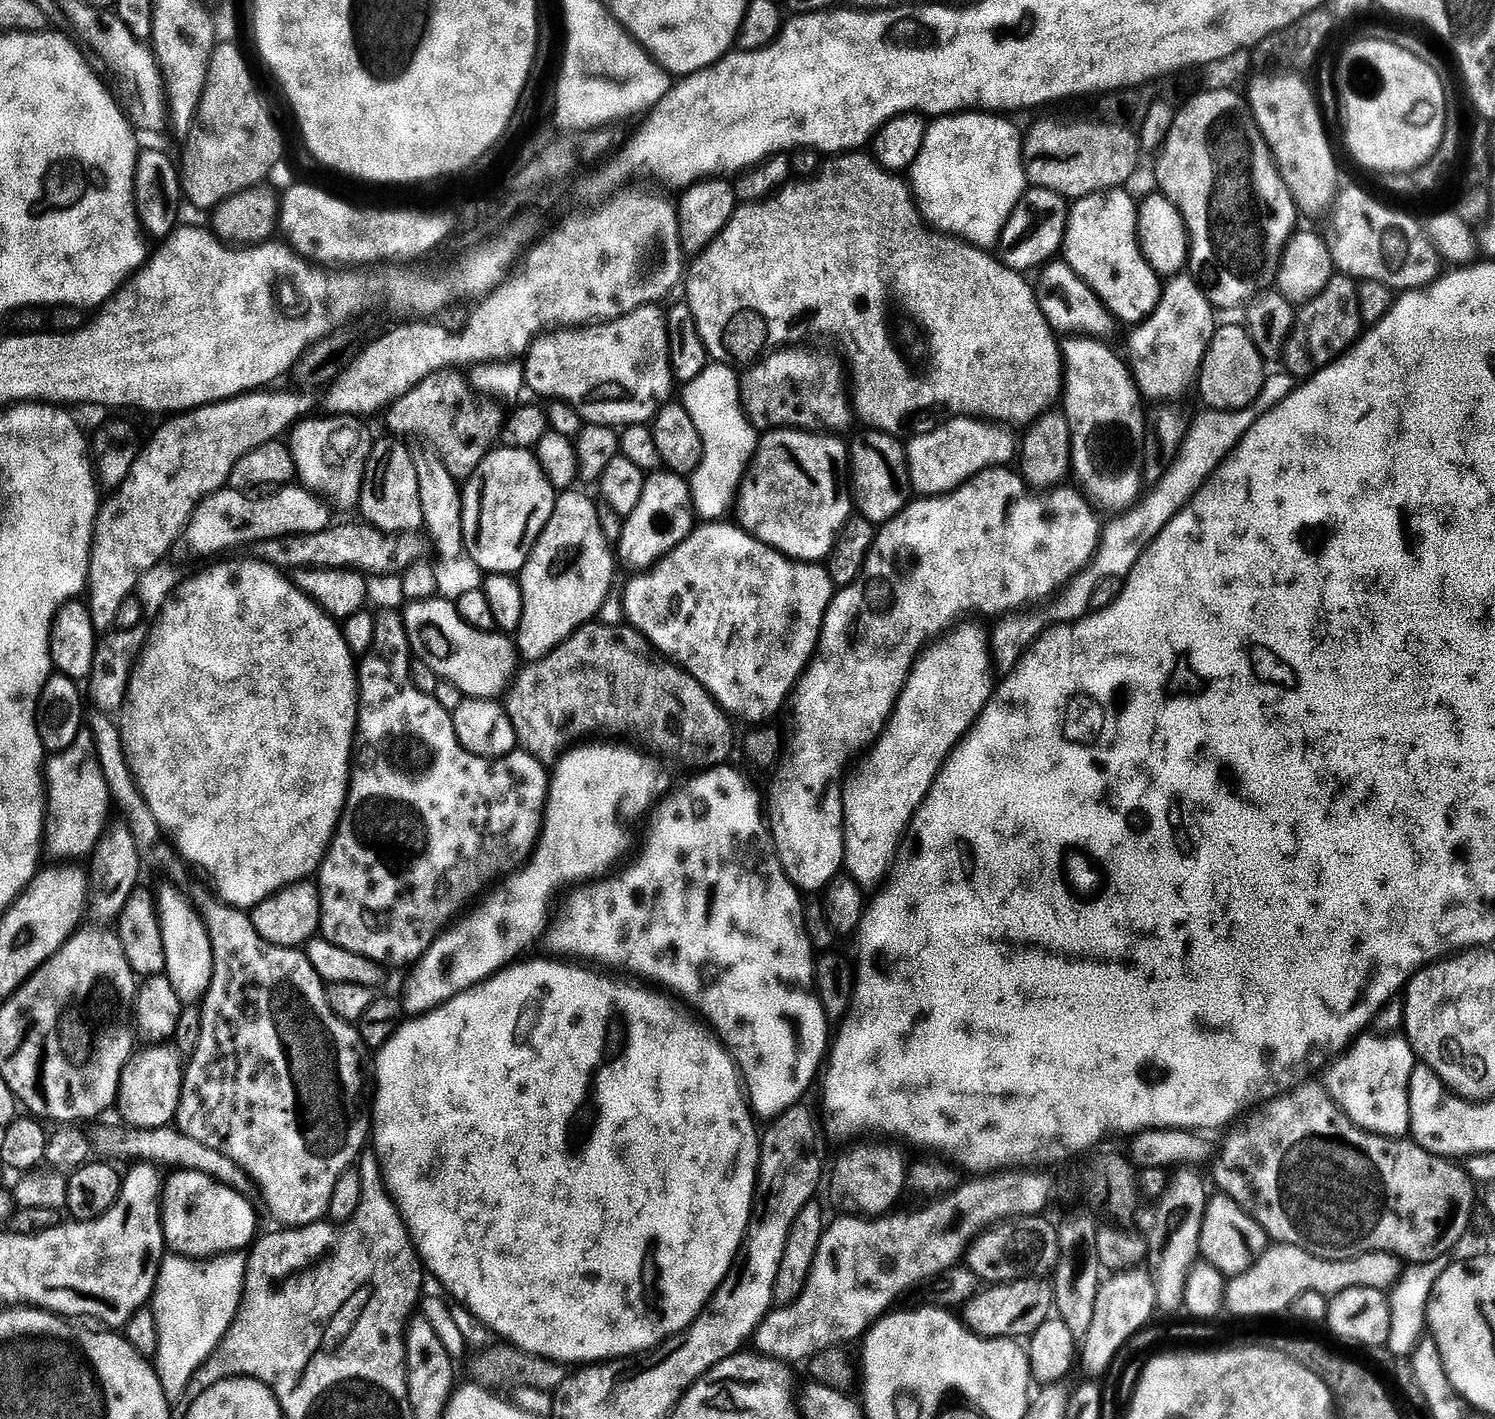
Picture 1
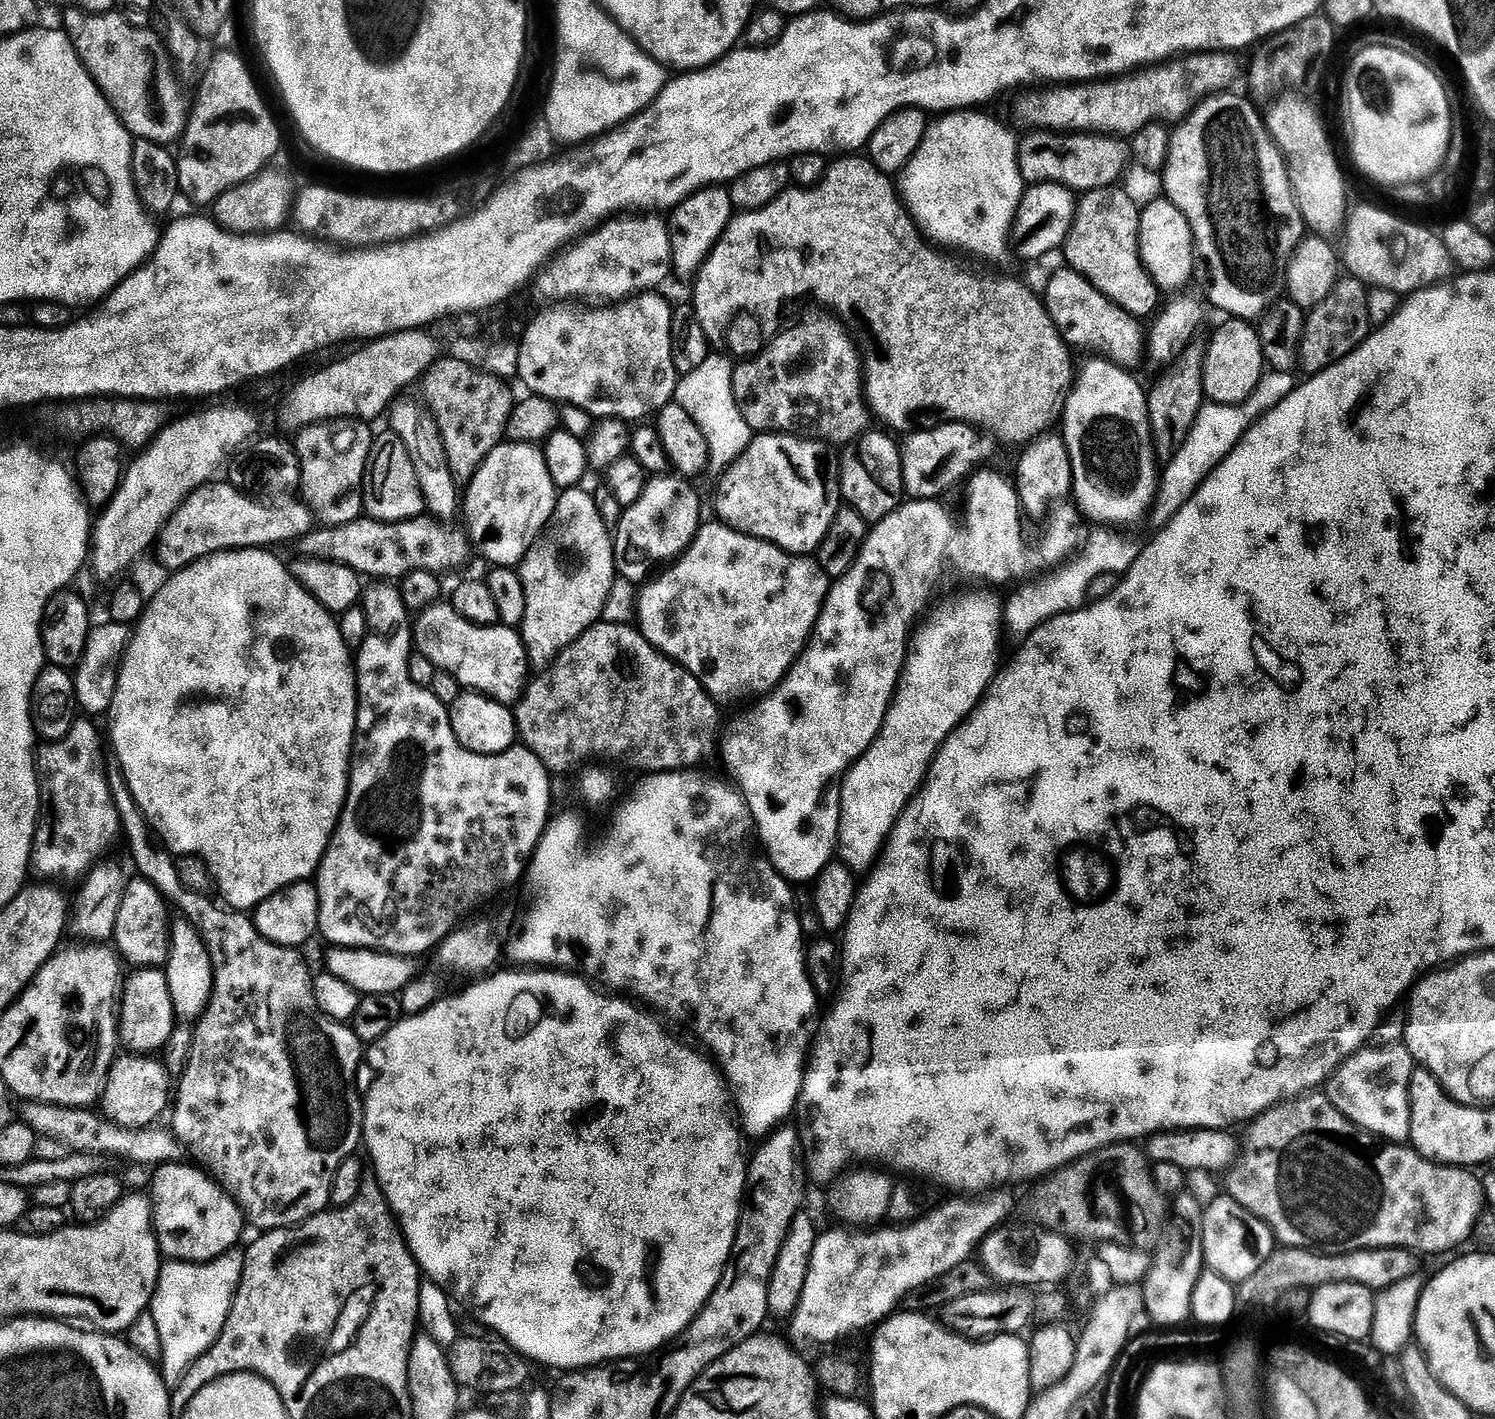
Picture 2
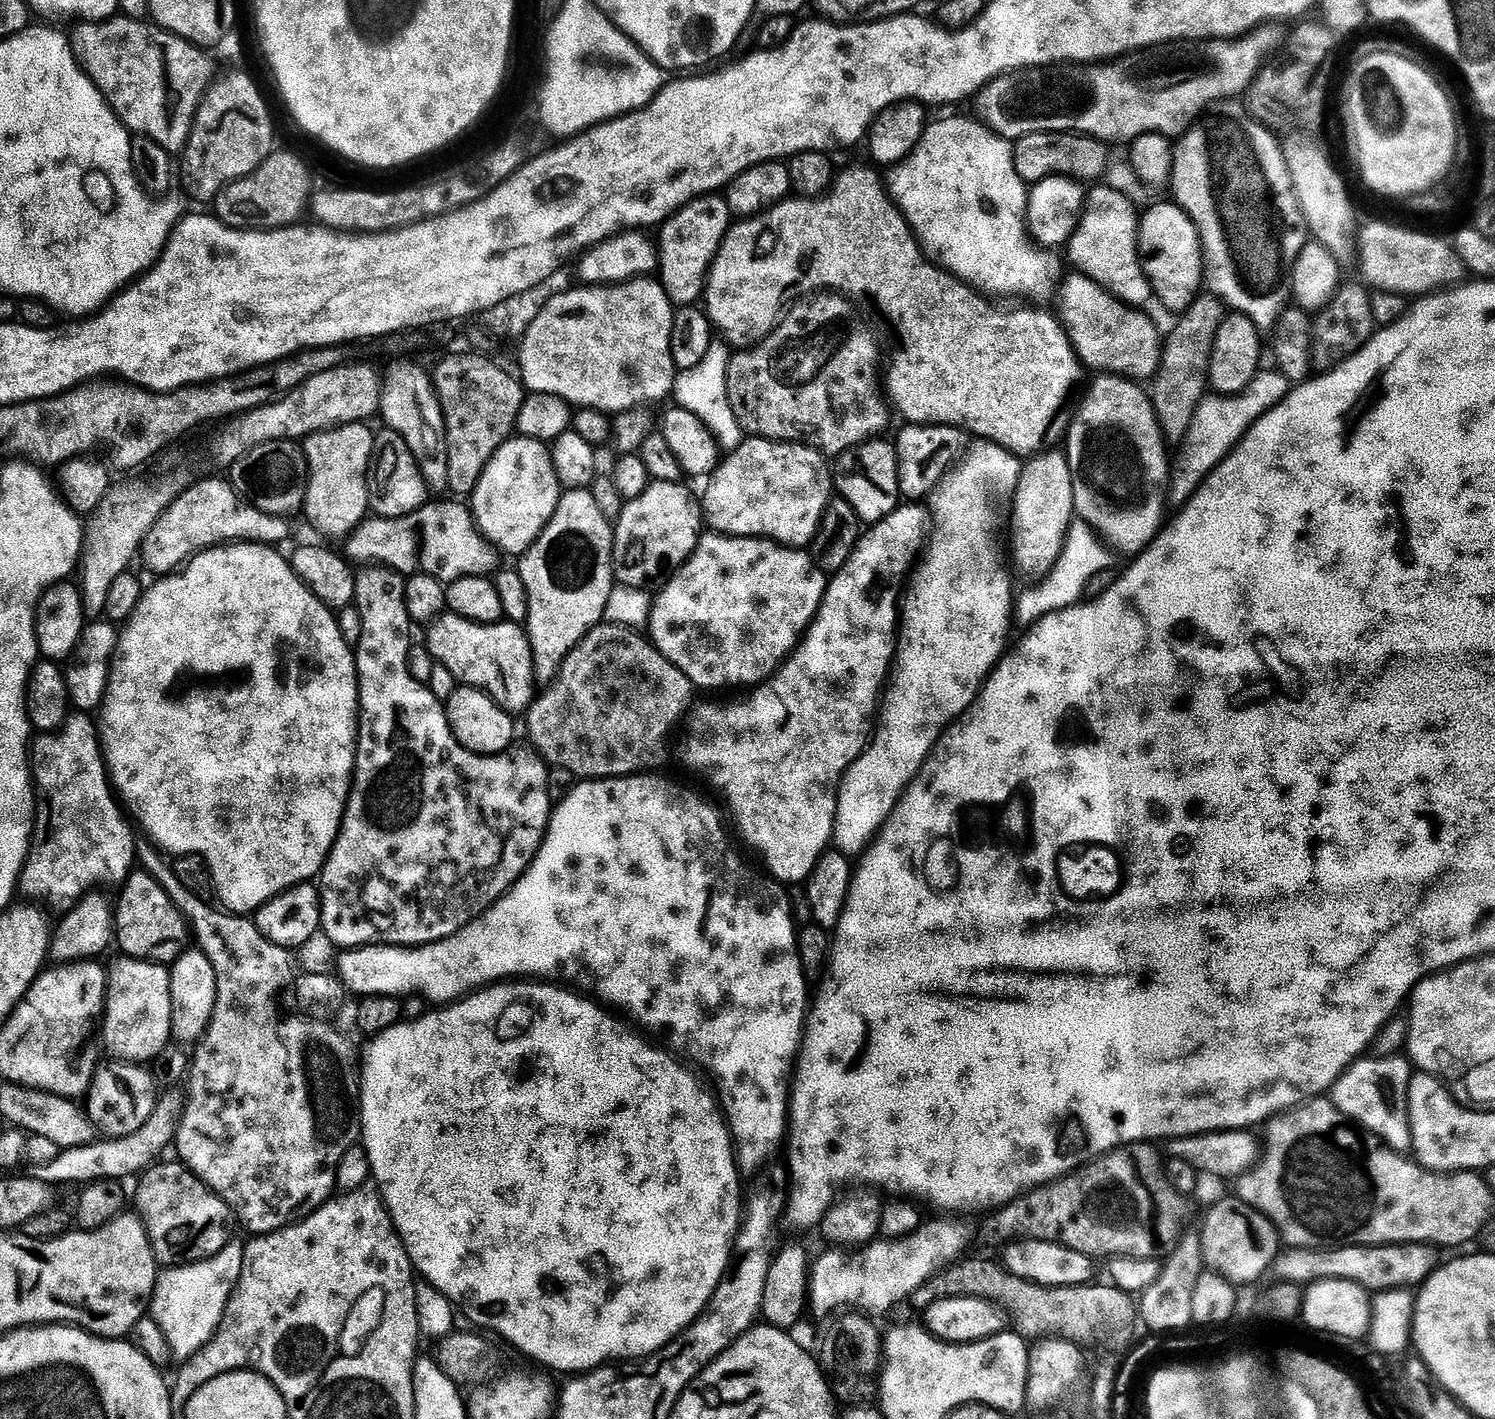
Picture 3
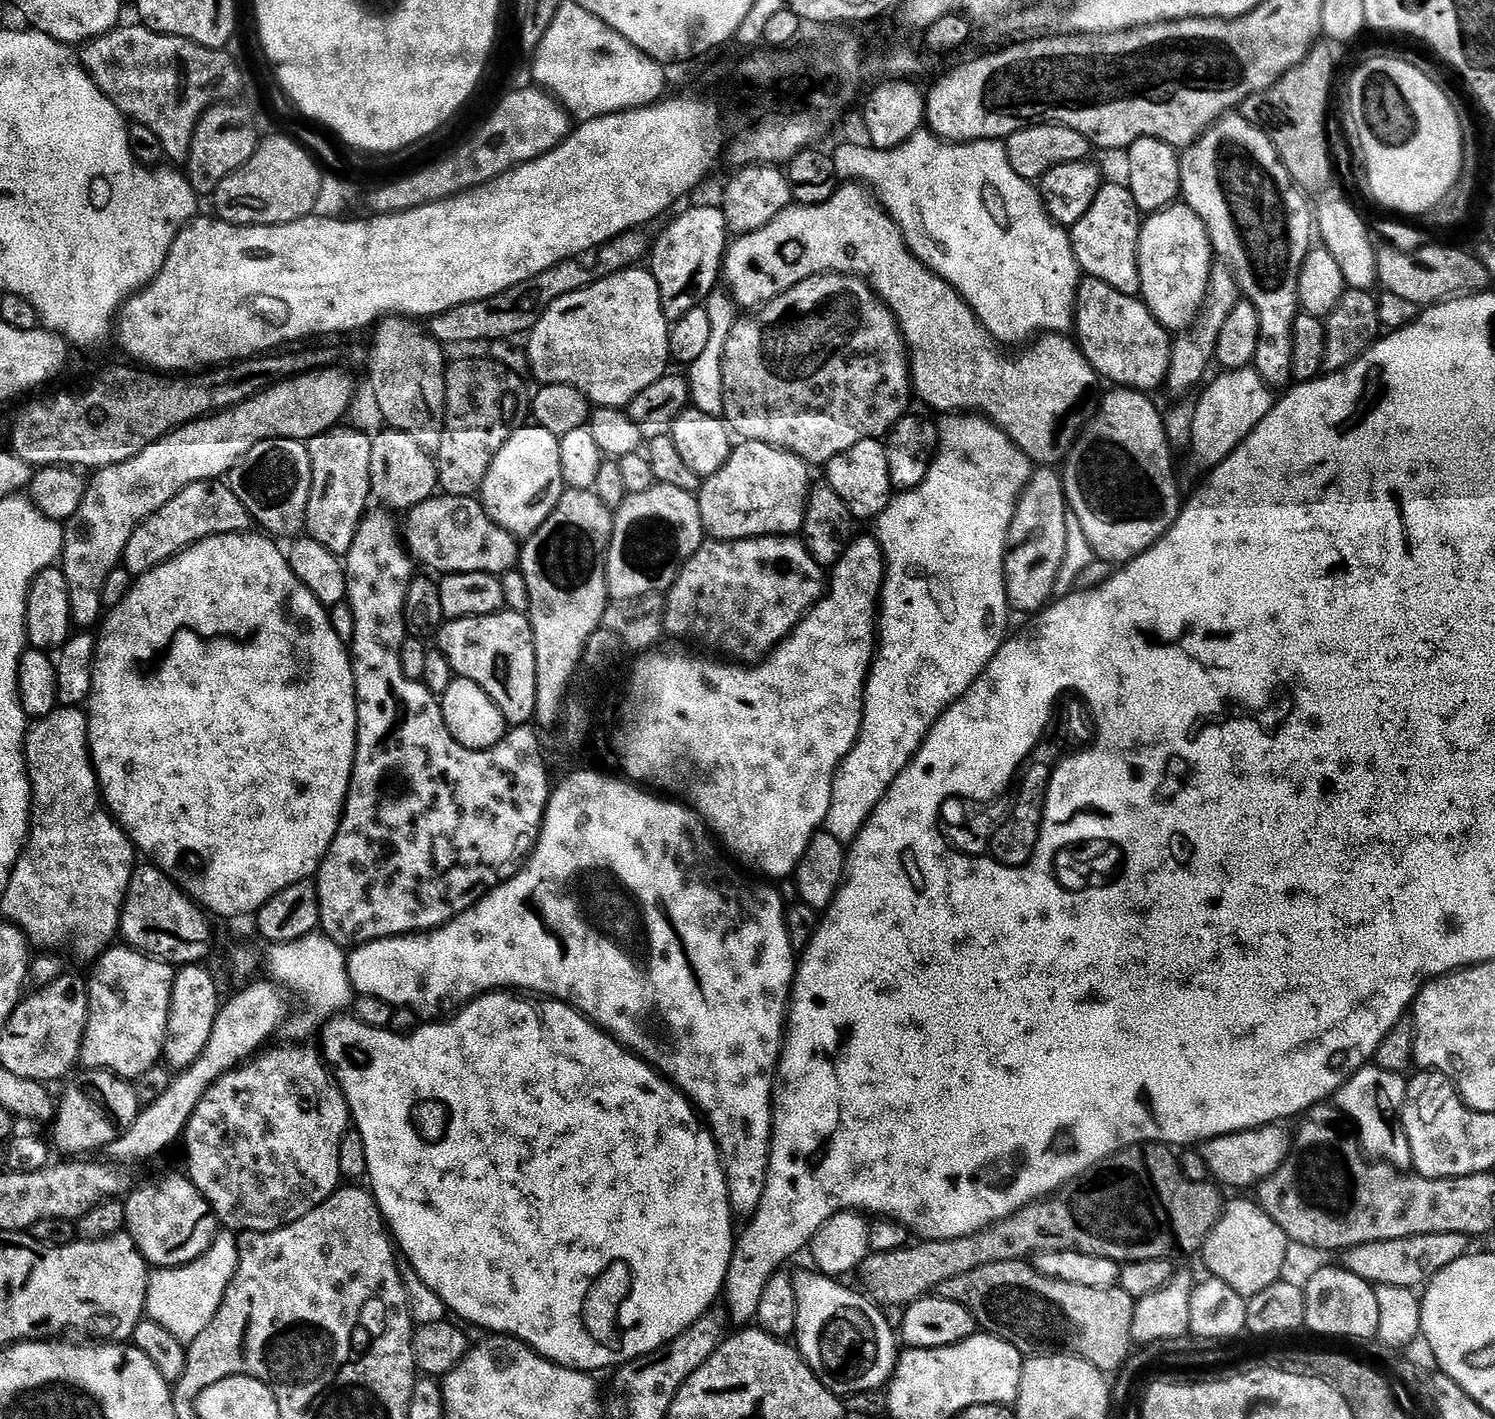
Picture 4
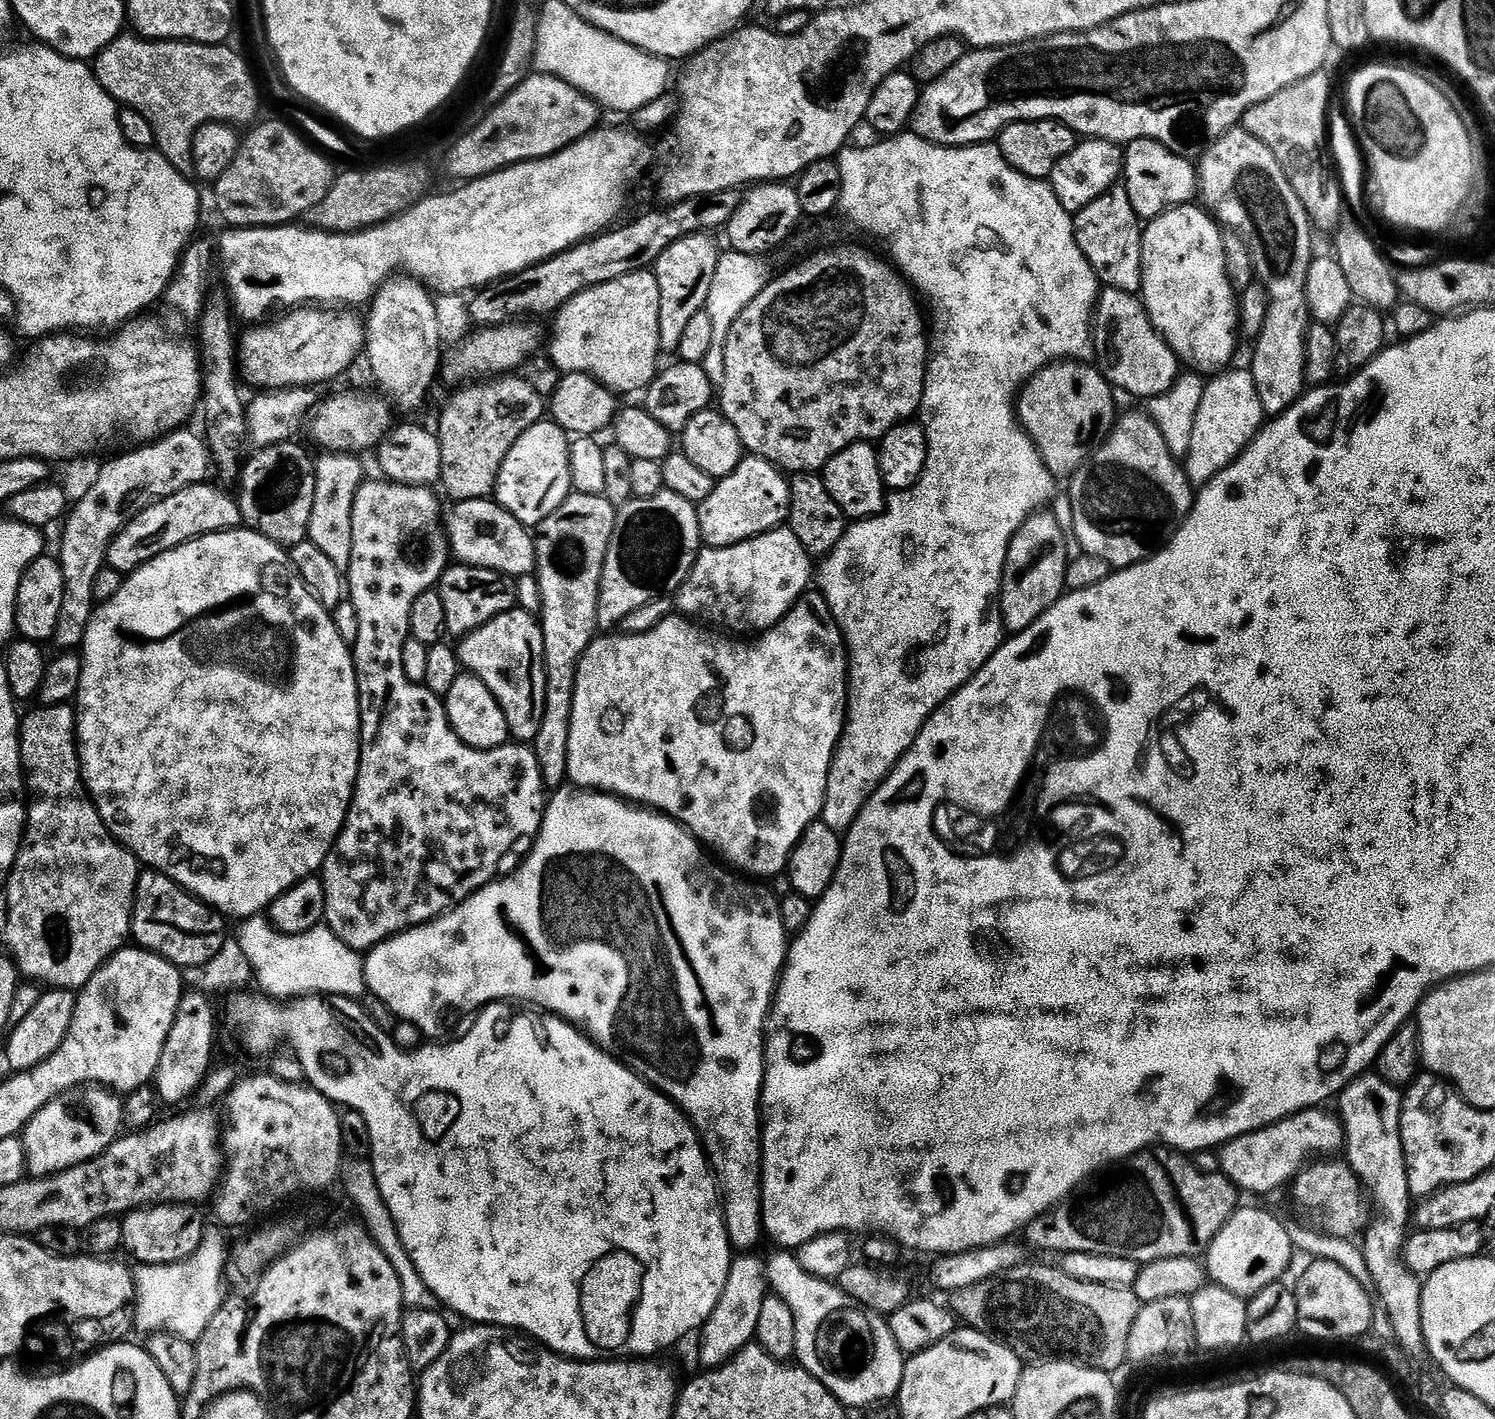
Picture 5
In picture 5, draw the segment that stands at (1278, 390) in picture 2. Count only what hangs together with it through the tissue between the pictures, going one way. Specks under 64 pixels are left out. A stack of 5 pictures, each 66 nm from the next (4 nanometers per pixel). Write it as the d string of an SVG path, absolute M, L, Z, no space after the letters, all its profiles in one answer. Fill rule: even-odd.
M1224 370L1205 383L1201 405L1198 406L1191 435L1190 450L1182 467L1193 486L1203 486L1224 468L1229 468L1252 443L1266 423L1262 401L1258 398L1251 371ZM1212 380L1212 381L1210 381Z

